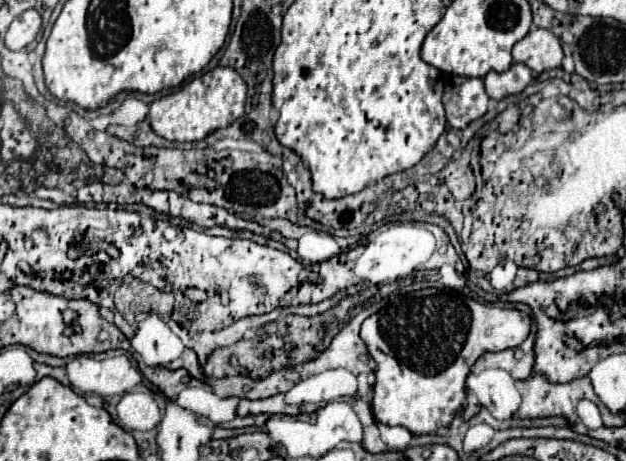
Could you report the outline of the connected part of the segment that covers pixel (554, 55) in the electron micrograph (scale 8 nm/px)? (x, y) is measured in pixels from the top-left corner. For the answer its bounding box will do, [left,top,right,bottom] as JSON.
[513,29,561,73]

